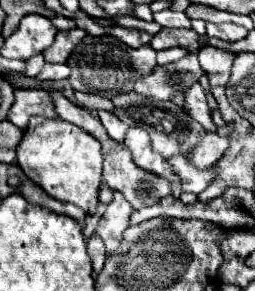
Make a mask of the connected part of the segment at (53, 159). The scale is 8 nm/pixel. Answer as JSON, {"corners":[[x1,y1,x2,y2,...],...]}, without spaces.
{"corners":[[32,117,24,129,20,147,16,147,16,165,30,181,40,185,54,199,62,203,74,203,88,215,96,211,96,193,102,181,102,153,100,143,84,129,62,119]]}

